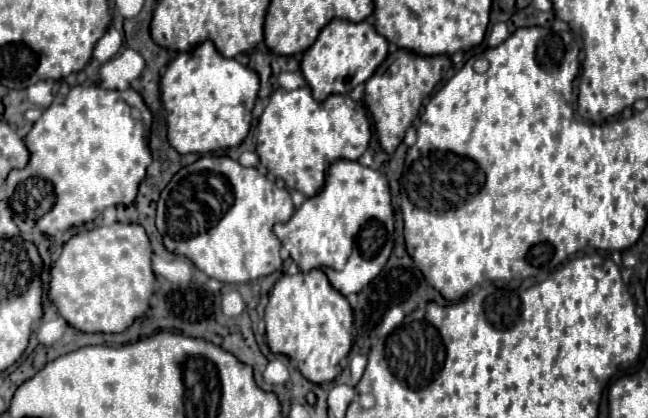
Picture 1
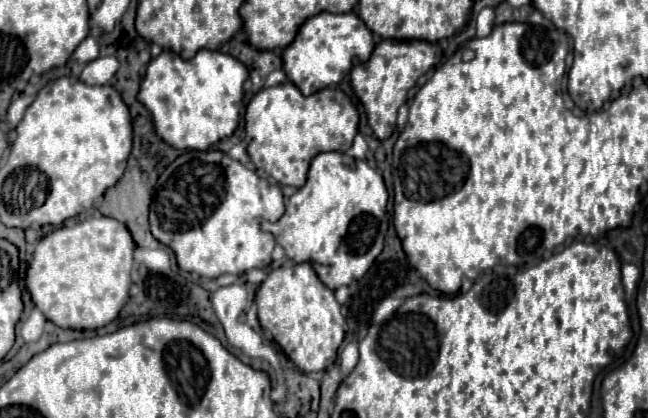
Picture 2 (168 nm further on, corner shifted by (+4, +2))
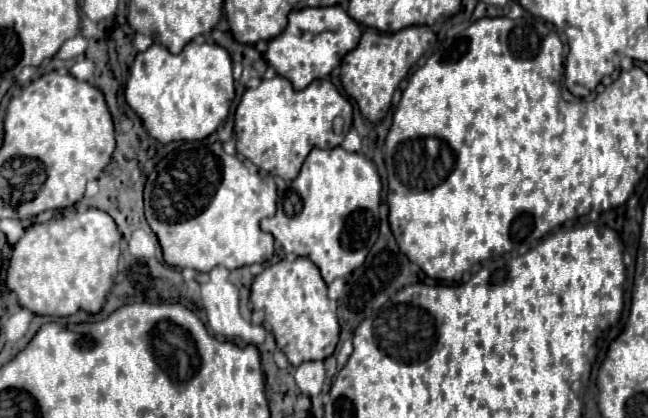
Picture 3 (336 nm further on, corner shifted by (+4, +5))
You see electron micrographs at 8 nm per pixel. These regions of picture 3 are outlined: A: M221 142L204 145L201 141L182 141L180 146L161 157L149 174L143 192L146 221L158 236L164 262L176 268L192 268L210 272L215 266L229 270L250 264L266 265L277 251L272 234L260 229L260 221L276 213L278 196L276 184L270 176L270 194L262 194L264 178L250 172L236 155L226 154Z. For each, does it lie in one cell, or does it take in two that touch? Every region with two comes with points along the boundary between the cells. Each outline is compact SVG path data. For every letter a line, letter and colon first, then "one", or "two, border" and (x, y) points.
A: one

